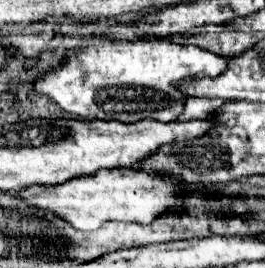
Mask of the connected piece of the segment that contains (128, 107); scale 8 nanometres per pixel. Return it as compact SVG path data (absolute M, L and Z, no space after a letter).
M90 37L88 47L80 51L72 51L68 61L58 71L46 73L44 79L36 81L34 89L54 99L66 113L78 119L102 119L102 121L142 121L142 119L156 119L156 121L174 121L186 103L186 95L180 93L178 83L182 79L194 77L218 77L228 67L228 57L220 57L196 45L178 45L166 39L136 39L136 41L112 41L112 39L98 39Z

